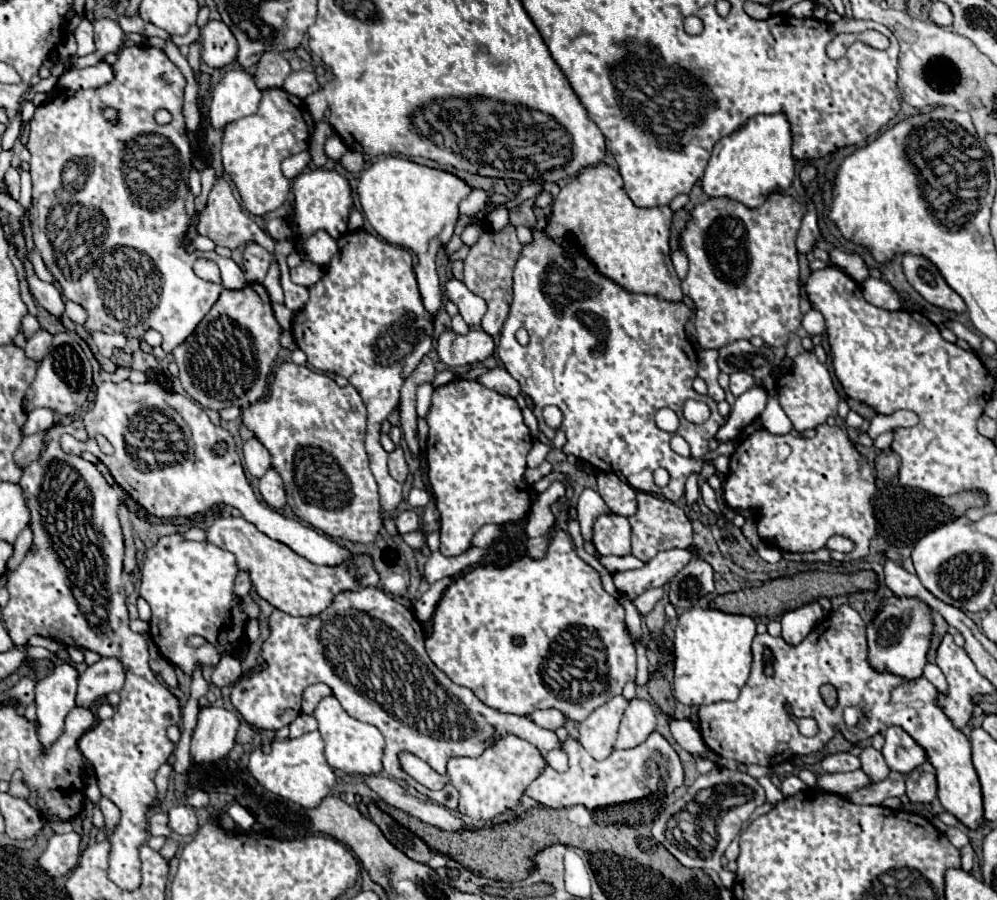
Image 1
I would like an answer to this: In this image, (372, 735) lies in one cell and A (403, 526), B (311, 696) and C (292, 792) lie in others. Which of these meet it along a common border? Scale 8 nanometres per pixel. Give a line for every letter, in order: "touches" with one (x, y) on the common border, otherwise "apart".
A: apart
B: touches (319, 702)
C: touches (324, 749)

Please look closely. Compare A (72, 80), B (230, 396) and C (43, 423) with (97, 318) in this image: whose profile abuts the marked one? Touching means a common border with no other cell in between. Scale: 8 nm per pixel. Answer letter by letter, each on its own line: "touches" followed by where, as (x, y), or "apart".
A: touches (99, 87)
B: touches (207, 312)
C: apart

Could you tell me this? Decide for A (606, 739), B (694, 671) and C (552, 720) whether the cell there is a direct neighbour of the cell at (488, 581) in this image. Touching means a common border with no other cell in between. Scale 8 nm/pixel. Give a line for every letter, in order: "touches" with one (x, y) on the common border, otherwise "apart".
A: touches (599, 706)
B: apart
C: touches (548, 708)

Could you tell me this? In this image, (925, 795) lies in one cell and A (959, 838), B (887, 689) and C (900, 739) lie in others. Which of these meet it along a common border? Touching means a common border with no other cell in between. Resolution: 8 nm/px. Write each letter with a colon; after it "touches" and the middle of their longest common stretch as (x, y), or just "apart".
A: apart
B: touches (935, 777)
C: touches (915, 767)

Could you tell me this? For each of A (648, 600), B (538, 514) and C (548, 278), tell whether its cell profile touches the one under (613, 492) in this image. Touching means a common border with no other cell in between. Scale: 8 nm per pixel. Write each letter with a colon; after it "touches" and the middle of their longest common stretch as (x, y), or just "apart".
A: apart
B: apart
C: touches (621, 476)

